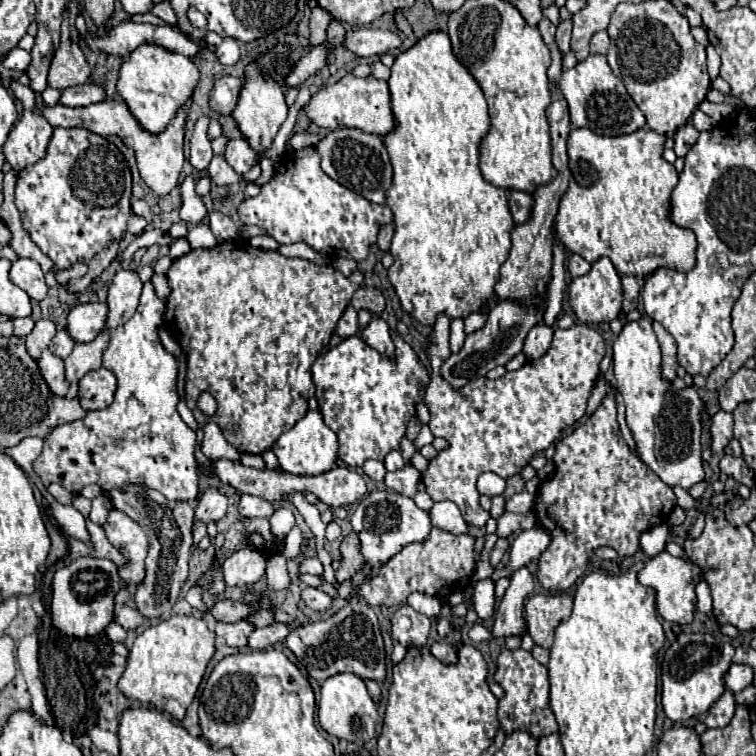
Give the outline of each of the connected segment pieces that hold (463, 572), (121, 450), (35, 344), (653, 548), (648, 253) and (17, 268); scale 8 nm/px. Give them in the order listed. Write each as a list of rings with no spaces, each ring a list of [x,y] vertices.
[[[432,527],[426,541],[410,543],[398,555],[394,555],[394,559],[388,559],[386,563],[382,563],[382,567],[374,567],[374,571],[370,571],[370,579],[366,579],[366,583],[362,583],[360,587],[360,597],[368,605],[376,607],[404,605],[406,597],[412,591],[420,591],[432,597],[448,597],[454,591],[464,591],[468,587],[472,571],[476,567],[476,557],[474,537],[466,533],[454,535]]]
[[[144,283],[140,305],[136,313],[120,327],[110,331],[110,347],[104,351],[104,367],[116,375],[118,389],[116,399],[110,407],[102,411],[88,411],[84,419],[74,423],[64,423],[54,427],[50,435],[44,437],[44,453],[34,461],[34,471],[44,485],[60,483],[68,491],[80,491],[82,487],[96,483],[106,493],[110,489],[124,489],[126,485],[144,485],[148,489],[160,491],[170,501],[192,501],[198,497],[200,471],[194,457],[196,433],[182,421],[176,411],[178,393],[178,361],[174,355],[164,351],[158,339],[158,325],[164,317],[164,301],[154,293],[152,283]]]
[[[48,319],[38,321],[38,323],[34,325],[34,329],[24,337],[28,355],[38,361],[40,355],[42,355],[42,351],[48,347],[48,343],[52,341],[54,335],[56,335],[56,327],[54,327],[52,321],[48,321]]]
[[[662,523],[658,527],[652,527],[650,531],[646,531],[642,537],[640,537],[640,545],[642,545],[642,551],[650,557],[658,555],[664,551],[664,545],[666,545],[666,537],[668,537],[668,525]]]
[[[648,127],[620,137],[602,137],[590,129],[572,129],[568,137],[568,155],[574,179],[562,197],[556,215],[556,233],[568,251],[582,255],[588,263],[608,257],[620,275],[634,275],[638,279],[654,273],[658,267],[676,271],[694,269],[696,235],[670,221],[670,193],[678,183],[678,173],[674,165],[662,157],[664,141],[664,135]]]
[[[32,259],[14,261],[10,269],[10,281],[20,289],[24,289],[36,301],[42,301],[48,293],[48,287],[44,283],[44,273],[40,265]]]

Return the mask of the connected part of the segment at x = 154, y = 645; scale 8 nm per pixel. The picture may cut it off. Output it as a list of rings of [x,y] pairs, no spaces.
[[[170,615],[136,637],[128,655],[126,671],[118,681],[118,689],[124,697],[138,699],[140,703],[162,709],[164,713],[182,721],[212,655],[214,633],[208,629],[206,621],[192,615]]]

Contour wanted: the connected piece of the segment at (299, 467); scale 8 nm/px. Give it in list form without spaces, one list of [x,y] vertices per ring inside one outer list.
[[[308,411],[304,419],[300,419],[290,431],[282,433],[280,439],[276,441],[272,449],[280,461],[280,469],[290,475],[300,475],[300,477],[312,477],[320,475],[332,469],[336,463],[336,453],[338,453],[338,441],[336,435],[326,423],[322,421],[322,415],[318,411]]]

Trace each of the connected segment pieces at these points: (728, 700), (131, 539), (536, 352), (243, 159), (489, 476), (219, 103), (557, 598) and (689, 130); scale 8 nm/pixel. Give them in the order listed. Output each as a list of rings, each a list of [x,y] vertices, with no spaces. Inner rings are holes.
[[[724,691],[720,695],[720,699],[710,707],[710,711],[704,717],[706,727],[726,727],[730,723],[730,719],[734,717],[734,709],[736,709],[736,701],[734,701],[734,693],[732,691]]]
[[[112,509],[104,525],[108,541],[128,557],[128,567],[120,569],[120,577],[126,585],[140,585],[144,579],[144,557],[148,551],[148,539],[138,523],[126,513]]]
[[[536,325],[530,333],[528,333],[528,337],[526,337],[526,341],[524,341],[524,355],[528,357],[528,359],[538,359],[538,357],[542,357],[546,351],[548,351],[548,347],[550,347],[550,343],[552,343],[552,335],[554,335],[554,331],[552,331],[552,327],[546,327],[546,325]]]
[[[230,139],[226,143],[224,159],[236,173],[242,175],[254,167],[254,163],[258,161],[258,153],[244,139]]]
[[[492,471],[482,473],[482,475],[478,477],[478,483],[476,483],[478,493],[480,493],[480,495],[488,495],[488,497],[494,497],[494,495],[504,493],[504,485],[506,485],[506,481],[504,481],[500,475],[494,475]]]
[[[220,77],[214,81],[210,91],[210,107],[220,115],[230,115],[238,103],[238,95],[242,89],[242,77]]]
[[[540,593],[526,601],[524,617],[528,633],[536,645],[550,649],[554,643],[554,629],[572,613],[572,597],[566,593]]]
[[[684,125],[682,129],[676,131],[676,137],[674,137],[674,151],[678,157],[684,157],[690,147],[696,143],[698,139],[698,131],[692,127],[692,125]]]

